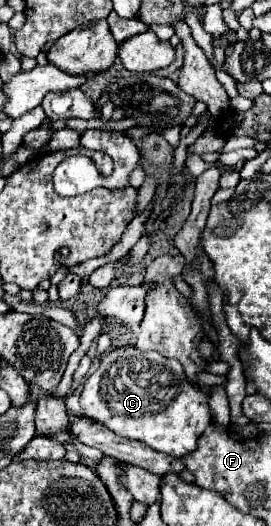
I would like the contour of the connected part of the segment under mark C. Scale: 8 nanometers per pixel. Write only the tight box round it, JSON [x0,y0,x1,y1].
[79,348,211,458]

